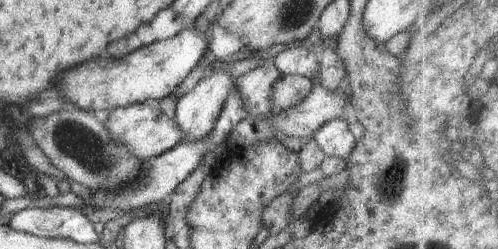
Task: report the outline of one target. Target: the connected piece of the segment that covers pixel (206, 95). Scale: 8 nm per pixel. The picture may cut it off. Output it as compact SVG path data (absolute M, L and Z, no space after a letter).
M223 69L213 70L208 78L201 80L189 93L179 97L174 119L181 129L183 143L202 141L210 135L223 108L224 100L233 87L235 87L235 81L233 82L227 72Z

